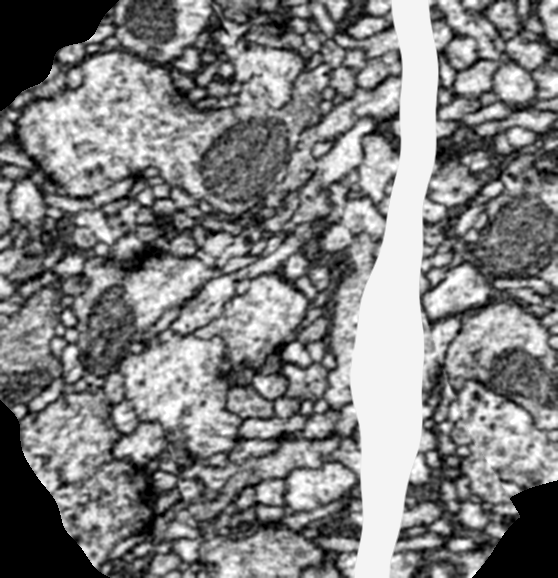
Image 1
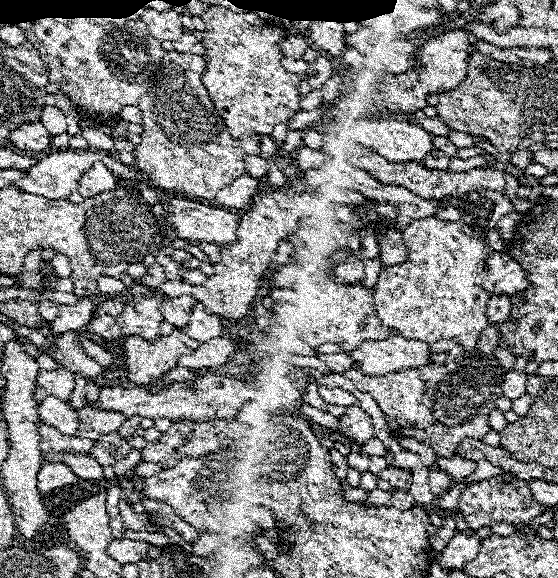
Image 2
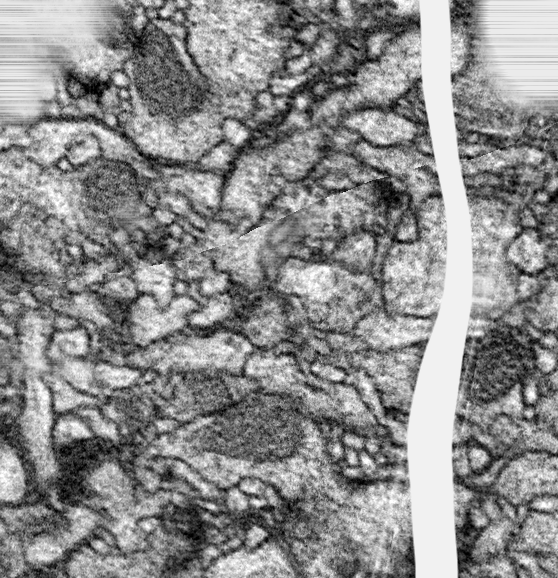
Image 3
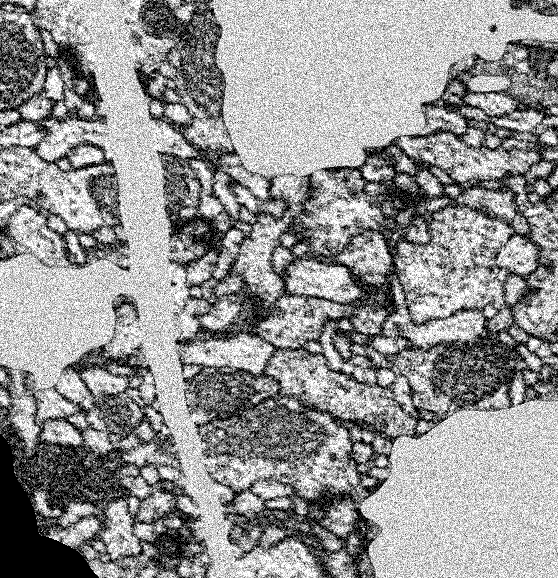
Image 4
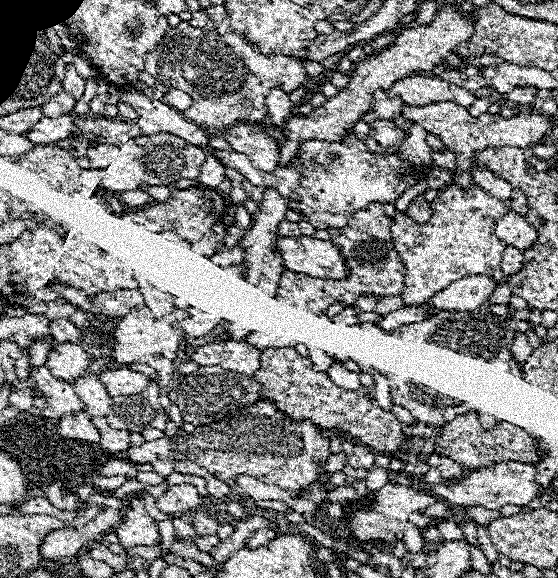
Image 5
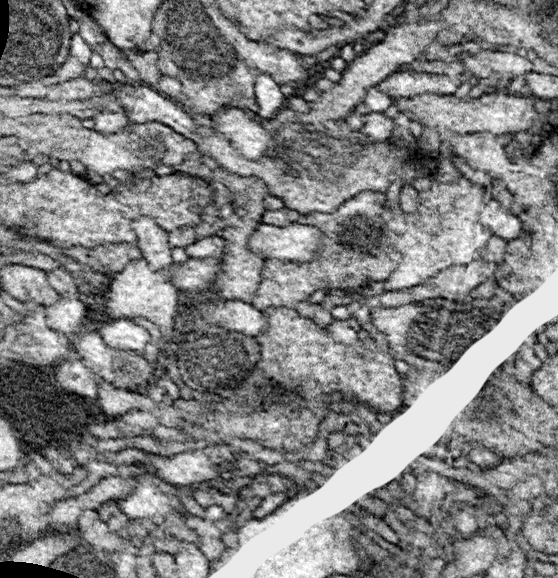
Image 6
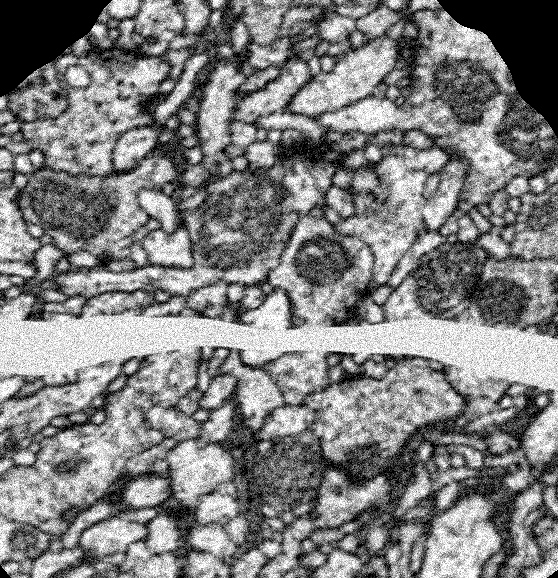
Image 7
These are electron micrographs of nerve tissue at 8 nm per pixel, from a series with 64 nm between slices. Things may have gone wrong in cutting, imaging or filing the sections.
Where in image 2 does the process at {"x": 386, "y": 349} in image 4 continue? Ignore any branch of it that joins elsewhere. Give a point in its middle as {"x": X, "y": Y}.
{"x": 341, "y": 363}

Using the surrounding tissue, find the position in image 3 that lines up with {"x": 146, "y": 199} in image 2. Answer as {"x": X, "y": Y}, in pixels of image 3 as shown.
{"x": 130, "y": 165}

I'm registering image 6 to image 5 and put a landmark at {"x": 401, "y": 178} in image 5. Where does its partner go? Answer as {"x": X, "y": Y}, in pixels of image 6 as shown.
{"x": 389, "y": 168}

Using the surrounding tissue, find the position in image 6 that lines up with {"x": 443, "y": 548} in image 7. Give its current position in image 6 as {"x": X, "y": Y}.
{"x": 310, "y": 536}

